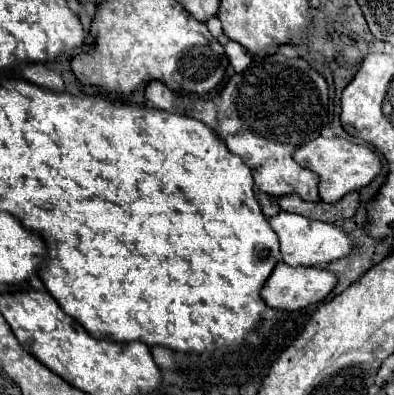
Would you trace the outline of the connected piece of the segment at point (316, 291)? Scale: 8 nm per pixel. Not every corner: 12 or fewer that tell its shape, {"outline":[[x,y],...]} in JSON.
{"outline":[[278,262],[262,300],[278,310],[322,302],[336,286],[324,268]]}

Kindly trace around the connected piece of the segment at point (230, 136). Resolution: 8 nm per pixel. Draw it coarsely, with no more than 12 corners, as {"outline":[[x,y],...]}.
{"outline":[[256,58],[214,100],[146,86],[212,128],[260,192],[320,202],[294,162],[326,126],[326,80]]}

